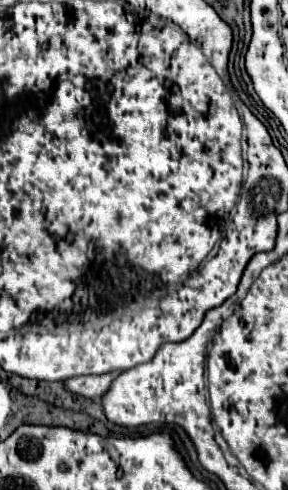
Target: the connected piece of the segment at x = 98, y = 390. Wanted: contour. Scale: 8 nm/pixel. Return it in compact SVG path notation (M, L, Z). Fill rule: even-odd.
M104 373L104 377L72 377L66 381L66 387L76 395L82 395L88 399L100 399L102 393L110 389L112 381L118 375L120 373Z

